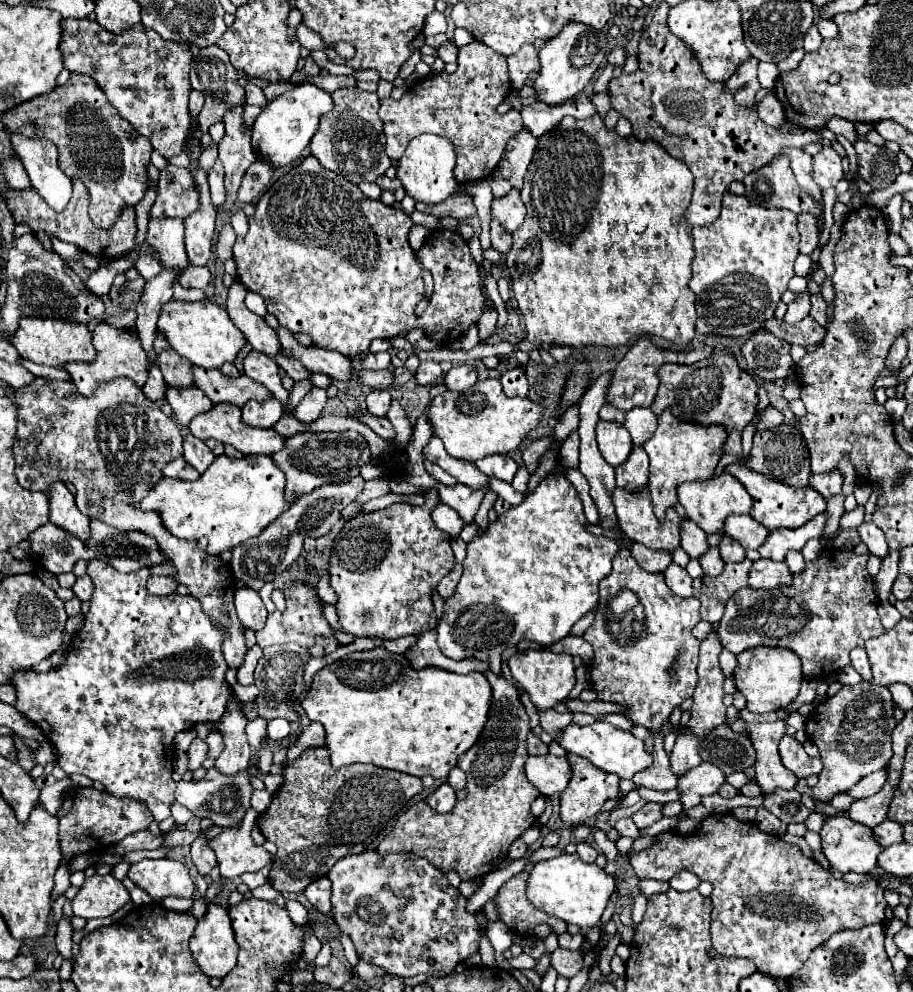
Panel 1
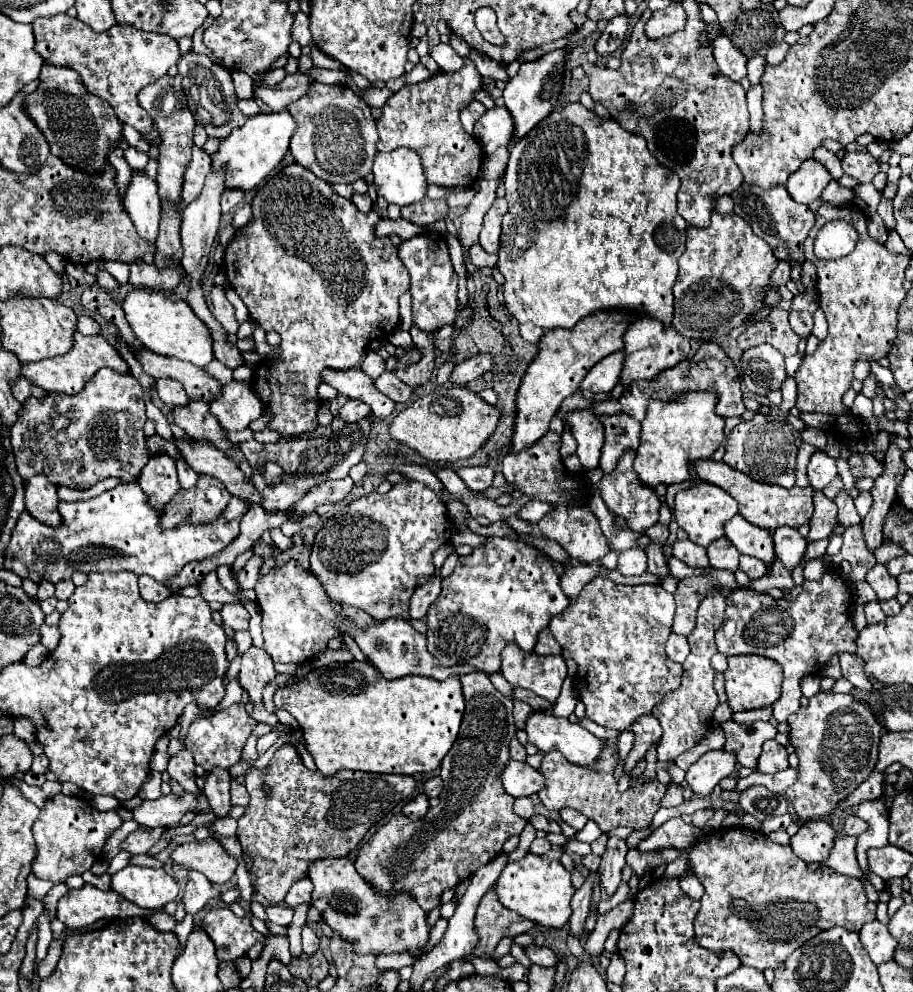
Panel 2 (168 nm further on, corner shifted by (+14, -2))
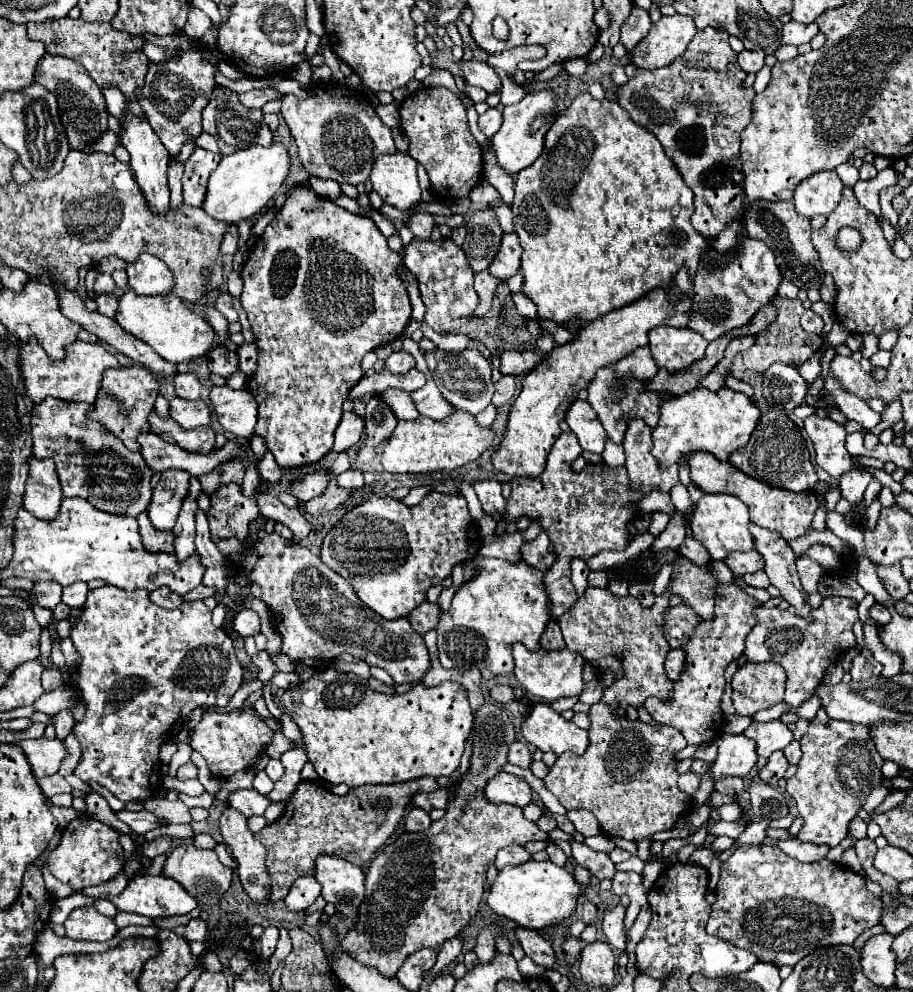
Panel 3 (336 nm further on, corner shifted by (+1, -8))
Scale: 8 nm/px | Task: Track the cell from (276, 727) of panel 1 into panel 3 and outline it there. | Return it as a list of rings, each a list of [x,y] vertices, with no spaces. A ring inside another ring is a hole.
[[[270,760],[264,770],[266,770],[266,774],[268,774],[268,778],[272,782],[278,782],[282,778],[282,774],[284,774],[284,766],[282,766],[280,760]]]

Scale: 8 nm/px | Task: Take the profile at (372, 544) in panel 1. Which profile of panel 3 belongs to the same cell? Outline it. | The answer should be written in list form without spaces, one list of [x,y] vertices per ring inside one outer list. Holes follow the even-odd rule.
[[[430,492],[414,508],[388,496],[372,496],[334,524],[322,542],[320,558],[350,580],[368,608],[386,620],[396,620],[408,616],[414,606],[426,600],[430,584],[442,584],[456,564],[470,560],[478,552],[480,538],[470,530],[478,528],[464,496]]]

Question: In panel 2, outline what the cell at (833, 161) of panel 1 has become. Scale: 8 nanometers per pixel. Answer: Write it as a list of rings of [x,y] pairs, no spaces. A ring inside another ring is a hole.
[[[809,158],[805,160],[805,164],[801,164],[797,172],[793,172],[793,176],[789,176],[787,192],[795,202],[811,204],[821,196],[829,180],[831,180],[831,174],[827,172],[827,168],[815,158]]]

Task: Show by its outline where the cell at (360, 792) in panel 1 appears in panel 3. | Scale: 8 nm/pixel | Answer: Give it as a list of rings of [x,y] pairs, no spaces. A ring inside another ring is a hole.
[[[422,776],[402,784],[360,786],[352,788],[346,796],[336,796],[314,782],[302,780],[286,802],[282,816],[256,834],[268,850],[266,866],[272,876],[272,902],[284,900],[284,894],[288,894],[296,878],[314,874],[314,856],[318,854],[334,854],[354,866],[368,864],[406,816],[412,796],[418,792],[434,792],[438,788],[434,776]]]

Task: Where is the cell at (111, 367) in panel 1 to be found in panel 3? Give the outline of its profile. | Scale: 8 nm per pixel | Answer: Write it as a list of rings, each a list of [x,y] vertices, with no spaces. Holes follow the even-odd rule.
[[[30,338],[26,344],[18,344],[20,356],[18,356],[18,366],[20,374],[24,378],[24,388],[26,388],[26,398],[30,398],[34,404],[40,404],[46,396],[60,398],[60,400],[80,400],[94,404],[102,374],[106,368],[120,366],[116,356],[108,352],[102,344],[88,344],[88,342],[72,342],[66,346],[66,356],[62,360],[52,360],[42,346],[34,338]]]

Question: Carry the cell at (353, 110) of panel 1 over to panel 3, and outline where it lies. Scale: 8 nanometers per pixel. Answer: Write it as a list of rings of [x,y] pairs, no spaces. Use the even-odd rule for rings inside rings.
[[[314,82],[308,88],[308,98],[298,100],[294,94],[282,96],[282,116],[292,132],[298,146],[298,158],[302,166],[318,178],[330,178],[336,182],[360,184],[366,182],[378,154],[394,154],[396,146],[392,132],[378,118],[376,110],[366,100],[360,90],[350,90],[338,82]]]

